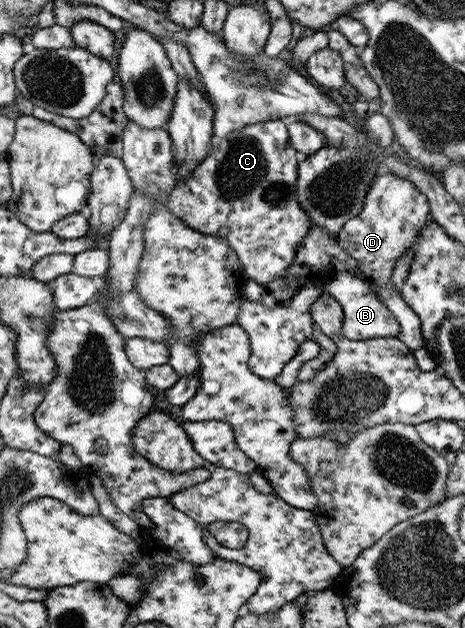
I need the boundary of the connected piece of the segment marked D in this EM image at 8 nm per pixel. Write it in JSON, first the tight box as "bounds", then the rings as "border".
{"bounds":[336,171,433,351],"border":[[[384,171],[382,175],[374,177],[374,183],[370,184],[370,191],[366,194],[365,207],[362,208],[360,215],[348,220],[340,229],[336,238],[337,245],[344,250],[350,257],[356,259],[358,269],[356,276],[362,278],[369,284],[370,289],[377,294],[377,297],[386,304],[386,307],[393,313],[394,317],[400,323],[400,331],[397,338],[405,342],[407,346],[413,351],[425,346],[424,335],[421,333],[421,321],[416,312],[404,301],[401,292],[396,291],[394,284],[392,284],[392,277],[394,266],[402,255],[406,254],[408,250],[416,253],[415,245],[417,245],[417,236],[421,233],[422,228],[428,224],[428,220],[433,219],[433,213],[430,209],[429,198],[417,189],[412,182],[405,178],[398,178],[389,171]]]}

